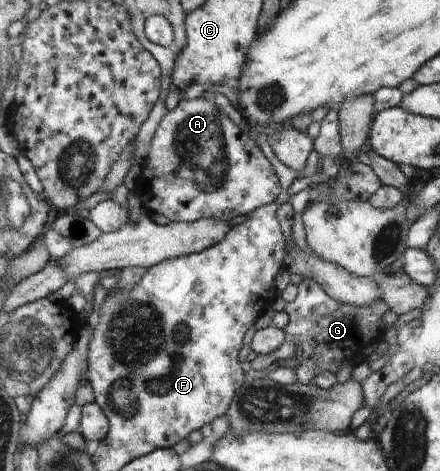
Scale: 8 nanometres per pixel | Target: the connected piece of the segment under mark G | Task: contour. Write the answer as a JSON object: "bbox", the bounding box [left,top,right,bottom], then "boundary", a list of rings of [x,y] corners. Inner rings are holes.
{"bbox":[284,279,389,385],"boundary":[[[304,279],[297,286],[297,295],[284,308],[288,314],[286,342],[296,344],[295,357],[299,364],[293,370],[297,382],[314,385],[315,379],[325,372],[337,375],[343,364],[356,366],[366,359],[362,351],[367,345],[383,339],[386,327],[382,316],[389,306],[382,299],[371,305],[357,307],[334,300],[317,282]]]}

